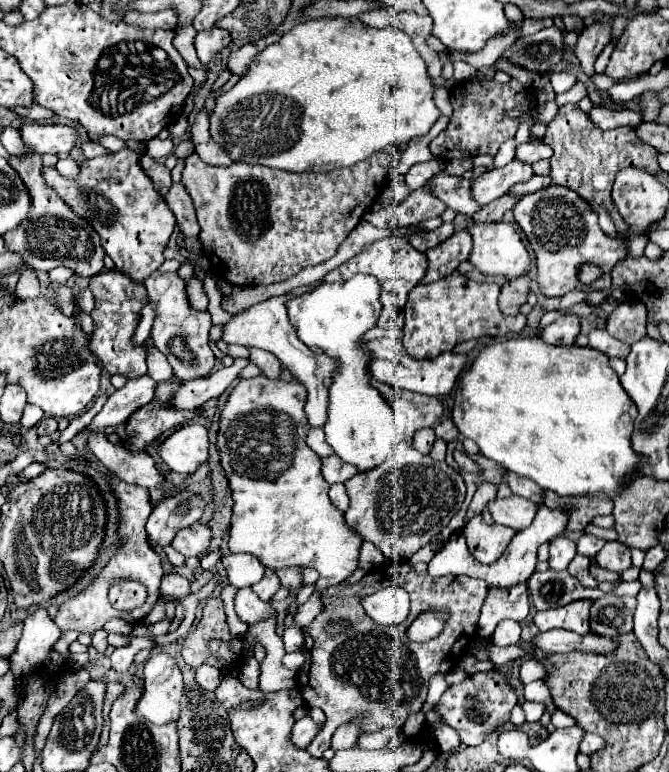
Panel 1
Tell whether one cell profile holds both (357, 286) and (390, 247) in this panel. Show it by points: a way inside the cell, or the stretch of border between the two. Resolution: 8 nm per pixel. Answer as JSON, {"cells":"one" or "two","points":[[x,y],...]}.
{"cells":"two","points":[[323,283],[350,280],[357,274],[374,276],[380,284],[380,301],[382,304],[377,325]]}

